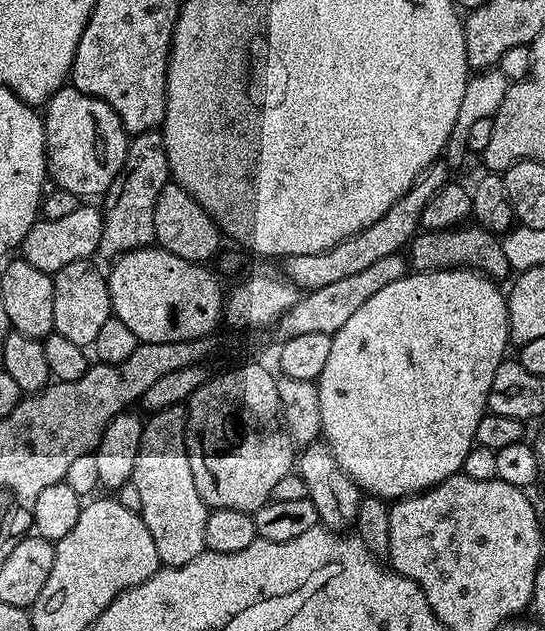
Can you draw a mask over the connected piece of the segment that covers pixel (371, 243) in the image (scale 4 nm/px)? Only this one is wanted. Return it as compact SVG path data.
M445 160L434 161L414 180L413 187L404 195L400 195L400 199L396 199L396 203L392 203L392 207L388 207L388 211L380 215L376 223L372 223L372 227L364 227L364 231L336 243L336 247L328 251L320 251L316 255L292 255L285 258L280 265L282 272L298 290L309 291L328 287L340 279L365 271L366 268L372 267L372 263L385 259L387 255L402 253L419 232L424 207L428 207L432 195L436 195L436 191L440 191L440 187L444 187L451 180L450 173L452 173L451 166L447 165Z

